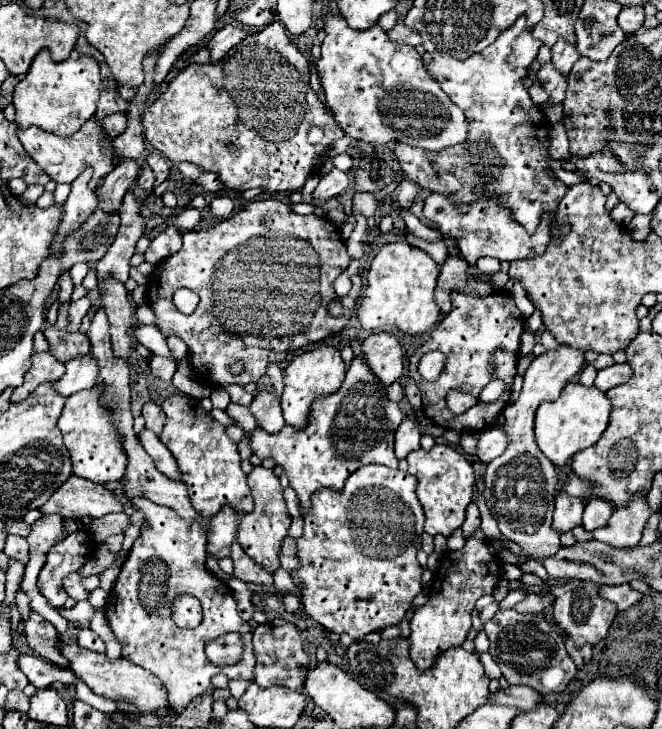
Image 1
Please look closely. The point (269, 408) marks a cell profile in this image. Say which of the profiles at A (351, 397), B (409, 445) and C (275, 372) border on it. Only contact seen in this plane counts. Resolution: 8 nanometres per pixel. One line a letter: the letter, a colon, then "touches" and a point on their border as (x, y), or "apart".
A: touches (270, 432)
B: apart
C: touches (274, 392)

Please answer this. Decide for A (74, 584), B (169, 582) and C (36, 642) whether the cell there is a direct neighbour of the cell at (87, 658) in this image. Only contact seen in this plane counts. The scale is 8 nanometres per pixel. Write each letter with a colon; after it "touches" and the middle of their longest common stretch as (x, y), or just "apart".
A: apart
B: touches (157, 678)
C: touches (64, 656)

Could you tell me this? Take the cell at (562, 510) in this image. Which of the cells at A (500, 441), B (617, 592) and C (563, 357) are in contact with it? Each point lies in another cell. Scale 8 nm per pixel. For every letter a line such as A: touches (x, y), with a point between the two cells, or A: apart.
A: apart
B: apart
C: touches (553, 513)

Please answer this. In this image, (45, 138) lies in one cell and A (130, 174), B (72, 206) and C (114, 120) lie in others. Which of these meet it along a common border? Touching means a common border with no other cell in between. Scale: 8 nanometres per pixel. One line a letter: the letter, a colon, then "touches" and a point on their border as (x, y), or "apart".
A: touches (106, 173)
B: touches (90, 178)
C: touches (103, 130)

